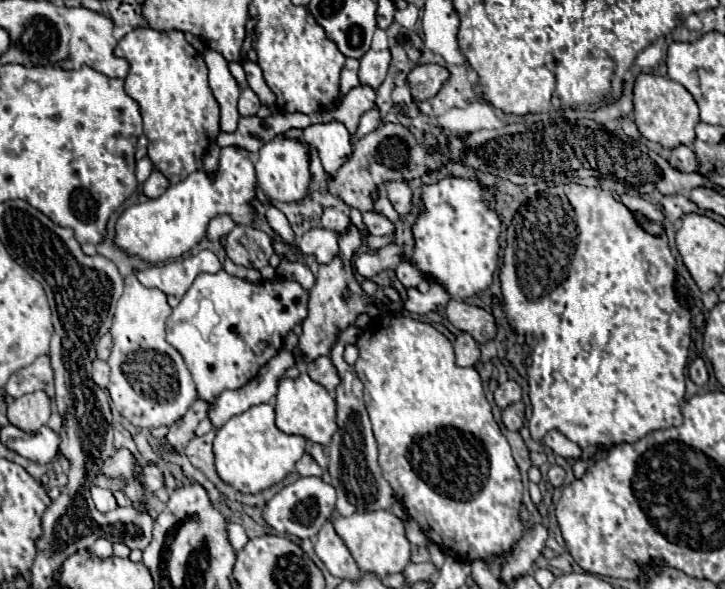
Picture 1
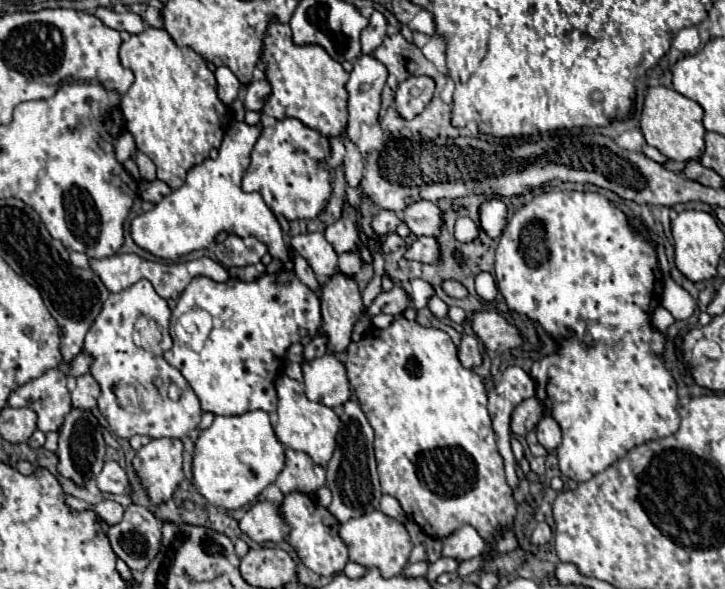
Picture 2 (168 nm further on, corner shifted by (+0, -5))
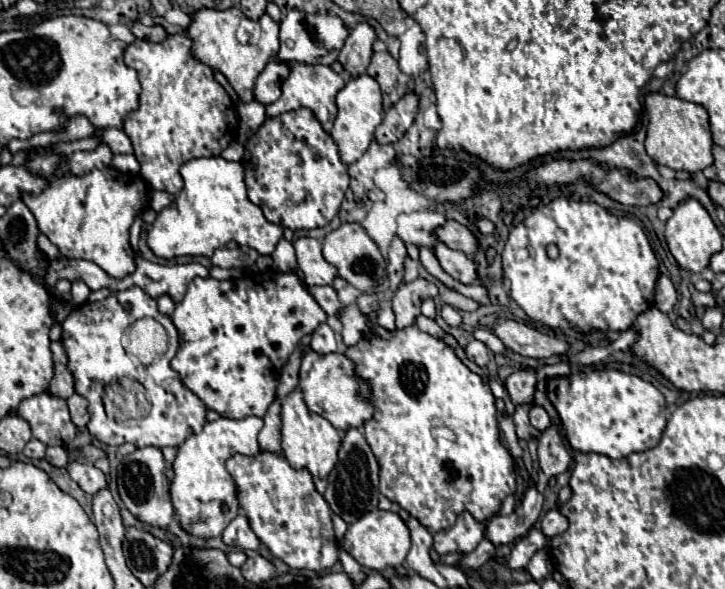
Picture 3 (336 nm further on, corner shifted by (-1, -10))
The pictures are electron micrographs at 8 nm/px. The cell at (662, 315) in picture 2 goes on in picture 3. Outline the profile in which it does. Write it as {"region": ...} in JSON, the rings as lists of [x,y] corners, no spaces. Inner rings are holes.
{"region":[[[660,274],[655,288],[654,305],[660,310],[669,313],[676,303],[677,291],[669,276]]]}

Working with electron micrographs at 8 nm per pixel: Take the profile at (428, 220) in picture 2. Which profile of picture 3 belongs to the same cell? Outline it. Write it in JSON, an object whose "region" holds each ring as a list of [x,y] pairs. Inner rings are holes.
{"region":[[[447,219],[447,223],[441,225],[441,227],[437,227],[433,231],[433,235],[441,243],[445,243],[447,247],[457,249],[457,251],[463,251],[467,255],[473,255],[477,251],[477,239],[473,237],[473,233],[465,225],[457,223],[453,219]]]}

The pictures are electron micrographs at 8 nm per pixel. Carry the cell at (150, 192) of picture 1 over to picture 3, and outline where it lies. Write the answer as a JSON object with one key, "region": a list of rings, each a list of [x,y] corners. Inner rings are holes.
{"region":[[[153,191],[153,195],[151,195],[151,207],[159,213],[163,207],[167,207],[171,203],[171,199],[169,199],[169,193],[167,191]]]}

